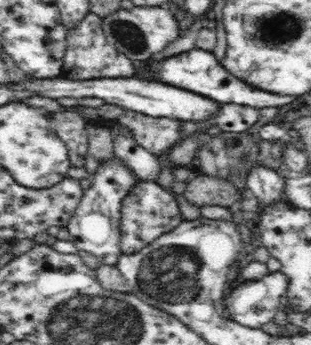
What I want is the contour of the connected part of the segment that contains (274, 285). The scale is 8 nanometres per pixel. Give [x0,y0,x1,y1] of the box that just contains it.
[225,272,288,328]

